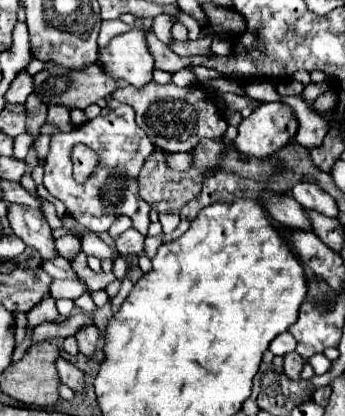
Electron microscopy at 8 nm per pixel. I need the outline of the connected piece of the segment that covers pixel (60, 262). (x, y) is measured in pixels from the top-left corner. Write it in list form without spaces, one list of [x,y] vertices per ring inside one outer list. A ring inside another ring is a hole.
[[[56,255],[52,259],[44,259],[42,269],[54,279],[72,279],[72,277],[76,277],[76,273],[70,267],[70,261],[60,257],[60,255]]]

